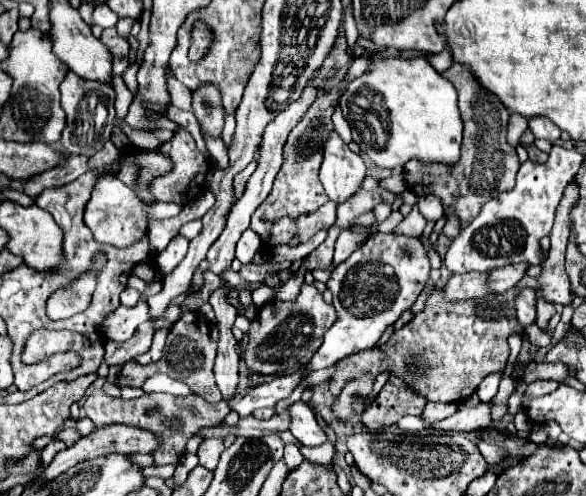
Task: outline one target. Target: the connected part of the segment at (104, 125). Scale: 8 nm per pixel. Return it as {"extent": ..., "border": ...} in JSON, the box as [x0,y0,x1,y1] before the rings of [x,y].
{"extent":[60,73,114,155],"border":[[[66,73],[66,79],[60,83],[62,93],[62,109],[66,111],[66,129],[62,131],[60,145],[68,153],[78,155],[94,155],[102,149],[102,145],[110,139],[114,129],[114,87],[100,81],[86,81],[82,77],[76,77],[74,73]]]}

